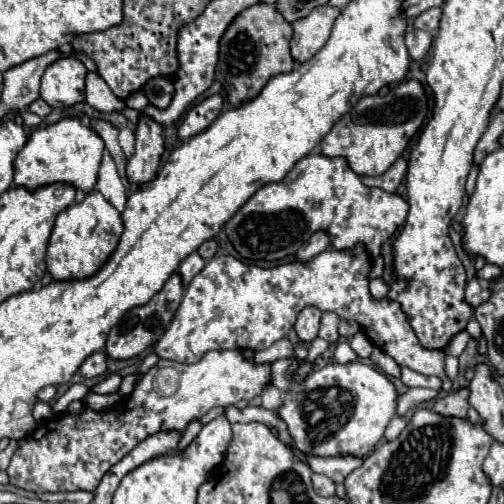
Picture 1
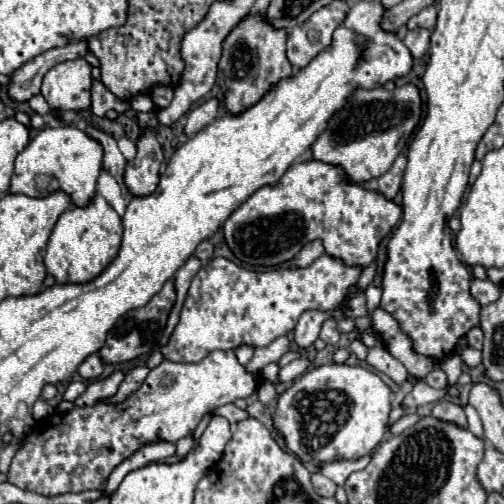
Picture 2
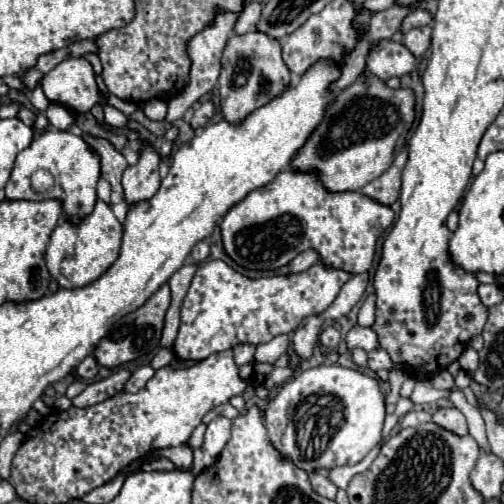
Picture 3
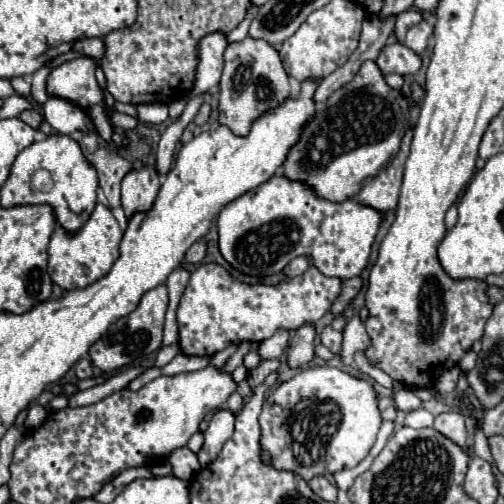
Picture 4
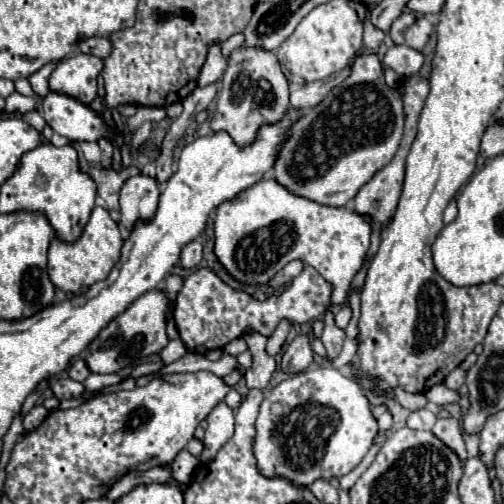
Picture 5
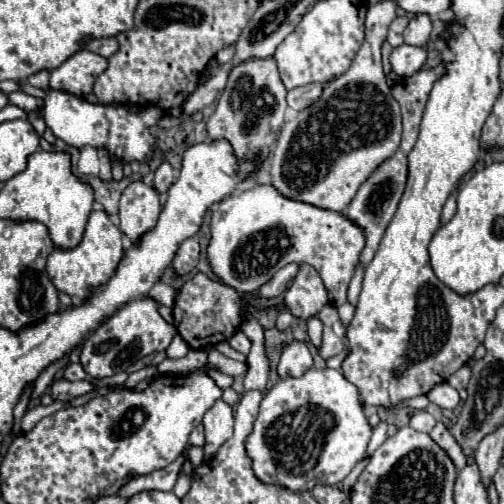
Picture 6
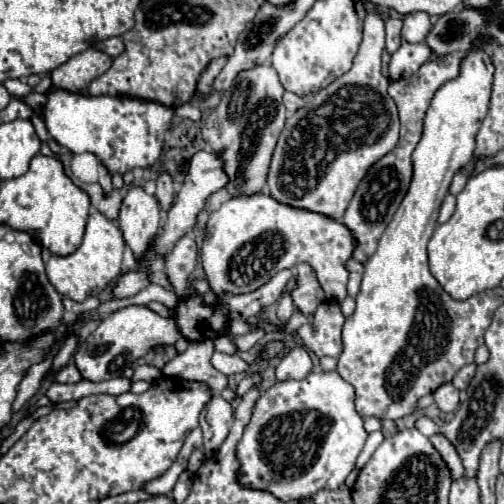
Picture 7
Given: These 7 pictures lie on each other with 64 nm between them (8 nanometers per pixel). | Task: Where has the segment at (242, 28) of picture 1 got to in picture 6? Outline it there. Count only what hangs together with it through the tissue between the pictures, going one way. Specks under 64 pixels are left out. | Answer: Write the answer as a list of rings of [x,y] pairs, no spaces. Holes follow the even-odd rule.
[[[252,56],[230,70],[226,88],[222,90],[216,112],[206,122],[206,128],[212,140],[226,138],[232,144],[236,156],[248,160],[250,158],[266,160],[270,144],[274,142],[278,128],[284,124],[284,112],[286,112],[286,88],[280,80],[276,60]]]

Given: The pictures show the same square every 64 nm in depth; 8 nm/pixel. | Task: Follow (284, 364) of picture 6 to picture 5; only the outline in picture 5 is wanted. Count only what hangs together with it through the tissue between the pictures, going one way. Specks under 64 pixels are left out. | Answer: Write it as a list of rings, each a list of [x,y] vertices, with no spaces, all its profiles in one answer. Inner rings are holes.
[[[298,334],[282,354],[282,370],[284,372],[302,372],[314,362],[314,352],[310,346],[310,338],[306,334]]]

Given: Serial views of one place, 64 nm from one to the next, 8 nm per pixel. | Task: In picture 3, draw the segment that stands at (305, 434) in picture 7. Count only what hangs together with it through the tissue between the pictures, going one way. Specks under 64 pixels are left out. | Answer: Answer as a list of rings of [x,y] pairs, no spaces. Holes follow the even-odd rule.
[[[322,364],[298,372],[268,402],[266,430],[276,450],[306,472],[356,464],[382,440],[384,398],[386,394],[378,378],[360,370]]]

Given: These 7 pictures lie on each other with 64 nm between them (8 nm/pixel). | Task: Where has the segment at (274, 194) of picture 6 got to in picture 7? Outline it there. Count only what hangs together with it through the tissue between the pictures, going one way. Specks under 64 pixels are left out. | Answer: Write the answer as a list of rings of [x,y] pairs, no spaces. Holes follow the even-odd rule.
[[[222,189],[212,194],[204,206],[208,202],[212,204],[206,224],[208,234],[202,244],[202,264],[206,278],[218,296],[252,292],[266,284],[276,272],[294,268],[298,262],[308,262],[316,270],[328,300],[342,302],[346,298],[346,262],[352,258],[358,242],[342,222],[318,212],[282,204],[266,192],[233,198]]]

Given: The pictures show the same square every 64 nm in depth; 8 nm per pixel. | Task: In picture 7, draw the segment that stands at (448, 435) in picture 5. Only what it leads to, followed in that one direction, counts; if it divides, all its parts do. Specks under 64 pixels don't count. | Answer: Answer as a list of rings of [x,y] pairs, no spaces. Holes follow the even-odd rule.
[[[434,434],[434,436],[430,436],[430,440],[432,440],[434,448],[444,456],[448,468],[452,468],[452,480],[458,480],[464,474],[464,466],[462,466],[462,460],[460,460],[456,448],[452,446],[452,442],[442,434]]]

